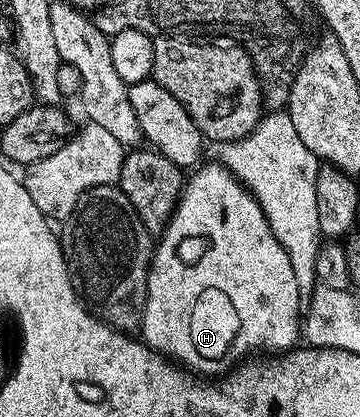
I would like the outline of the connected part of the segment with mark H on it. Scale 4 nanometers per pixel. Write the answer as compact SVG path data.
M219 163L199 168L187 177L180 201L155 241L139 331L144 332L143 343L153 353L163 354L189 373L220 378L248 358L243 356L250 355L252 348L265 348L272 352L268 354L283 354L297 347L299 340L296 339L302 336L302 317L289 249L274 238L256 197Z

